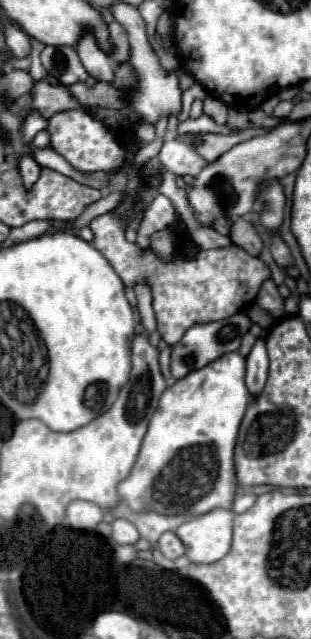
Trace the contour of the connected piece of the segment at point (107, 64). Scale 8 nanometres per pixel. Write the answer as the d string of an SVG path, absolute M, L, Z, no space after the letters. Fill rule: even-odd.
M85 29L83 37L75 45L75 49L79 51L81 63L83 63L83 67L87 69L89 75L93 75L97 81L105 81L105 83L113 81L115 63L105 51L101 51L101 47L97 45L95 35L89 29Z

